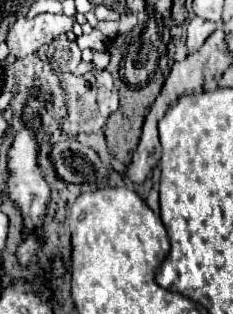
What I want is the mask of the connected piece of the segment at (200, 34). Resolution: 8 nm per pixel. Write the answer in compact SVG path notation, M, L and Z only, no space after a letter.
M195 16L191 22L189 22L189 30L187 30L187 50L193 52L193 50L199 50L203 46L203 42L217 30L217 24L215 22L209 22L209 20L203 20L199 16Z

